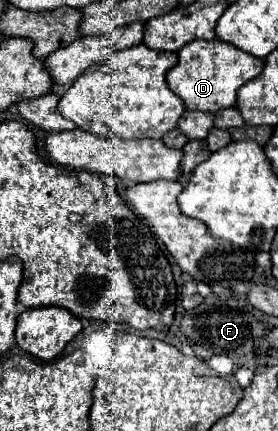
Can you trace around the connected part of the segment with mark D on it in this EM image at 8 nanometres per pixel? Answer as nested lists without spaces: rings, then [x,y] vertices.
[[[196,39],[178,51],[178,63],[166,73],[166,83],[184,101],[186,109],[216,113],[218,109],[232,107],[236,103],[236,91],[246,81],[258,77],[262,69],[262,59],[244,53],[230,43],[224,43],[220,39]]]

